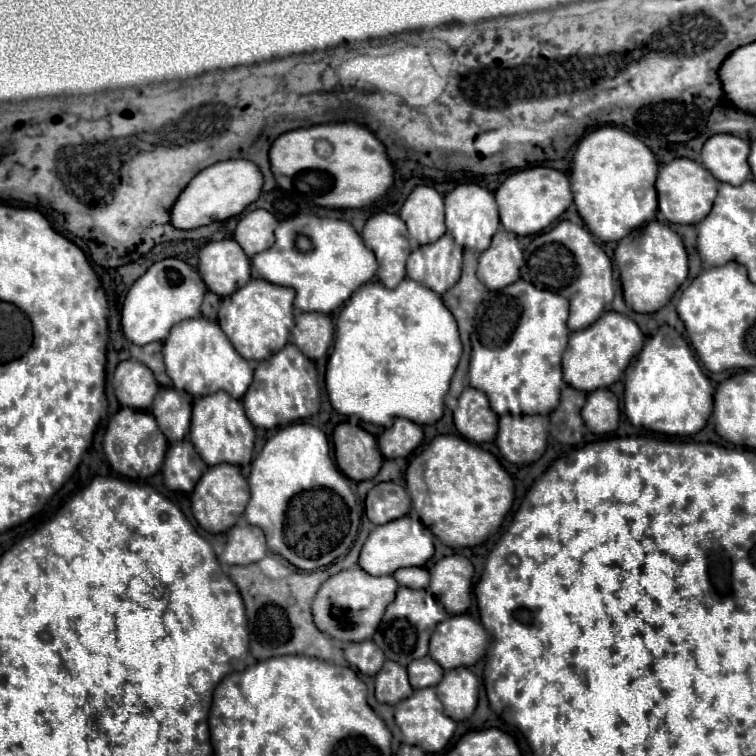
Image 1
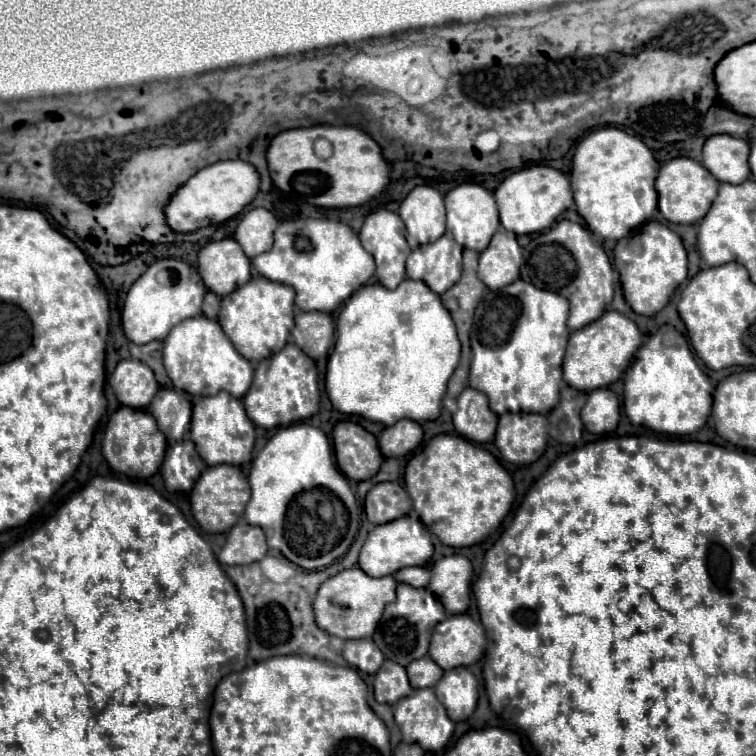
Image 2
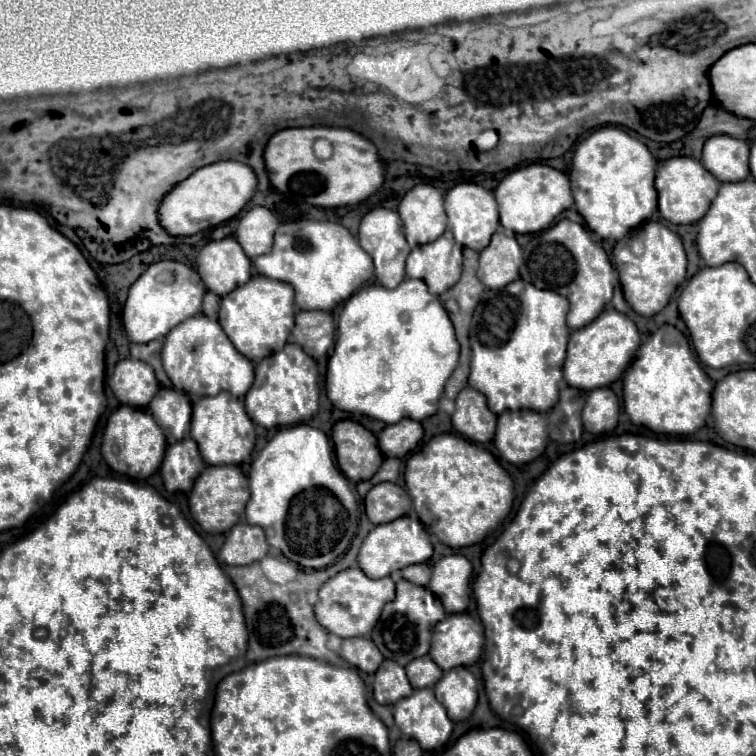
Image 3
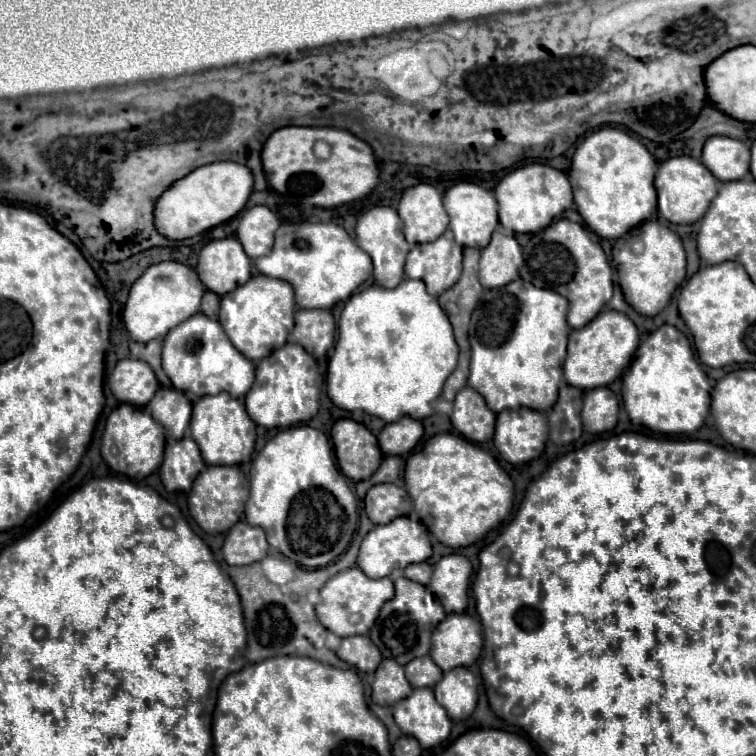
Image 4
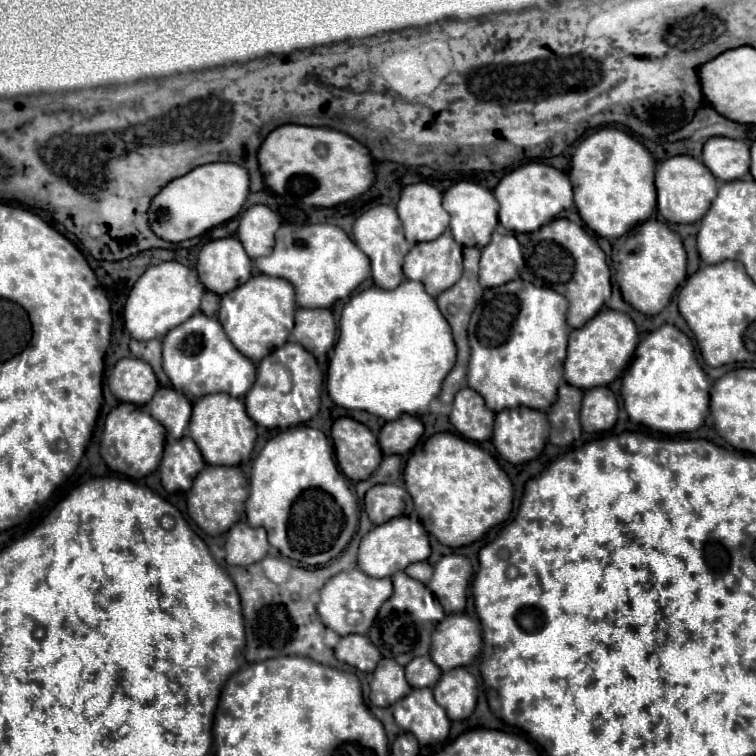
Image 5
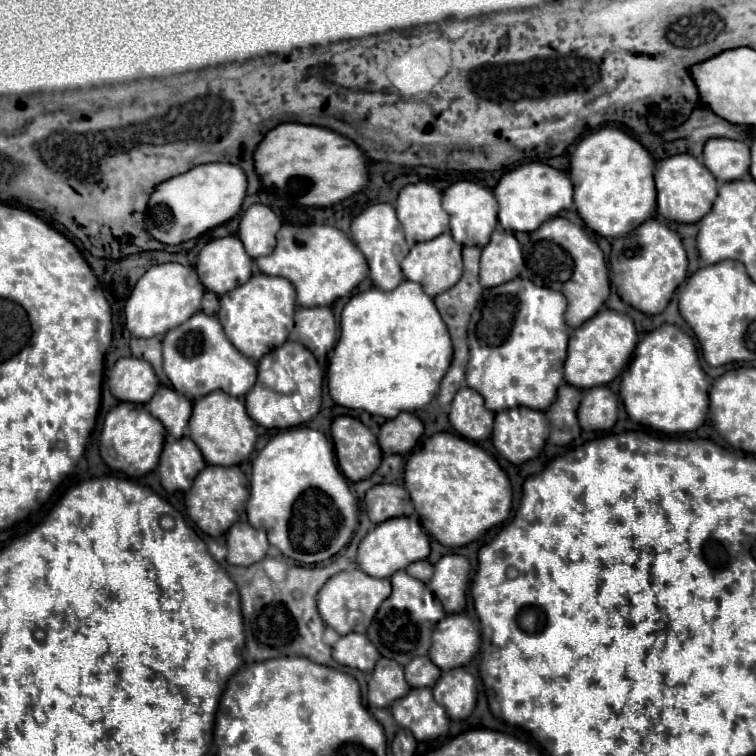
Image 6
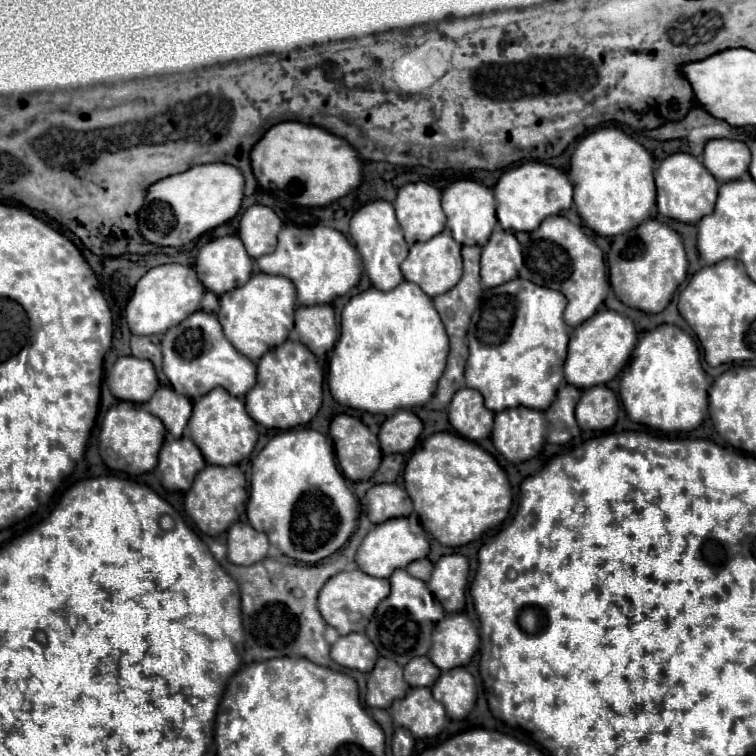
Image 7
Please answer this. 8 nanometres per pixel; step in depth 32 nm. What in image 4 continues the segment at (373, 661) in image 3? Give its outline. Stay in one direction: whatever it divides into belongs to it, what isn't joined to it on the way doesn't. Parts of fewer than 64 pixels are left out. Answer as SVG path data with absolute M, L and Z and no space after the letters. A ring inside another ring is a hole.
M368 636L342 638L342 642L336 650L336 656L362 672L374 672L382 660L380 650L372 644L372 640Z

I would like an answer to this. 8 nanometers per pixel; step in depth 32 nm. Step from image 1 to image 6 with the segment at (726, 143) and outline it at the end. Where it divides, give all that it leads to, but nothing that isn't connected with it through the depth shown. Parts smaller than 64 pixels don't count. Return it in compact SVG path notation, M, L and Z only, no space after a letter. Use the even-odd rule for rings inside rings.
M712 138L704 146L704 166L720 182L740 180L750 168L750 149L738 140Z

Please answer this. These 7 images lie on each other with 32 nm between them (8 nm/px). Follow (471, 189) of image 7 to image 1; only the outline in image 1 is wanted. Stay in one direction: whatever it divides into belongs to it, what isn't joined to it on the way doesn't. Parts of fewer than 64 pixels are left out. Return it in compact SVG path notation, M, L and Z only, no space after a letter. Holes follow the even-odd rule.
M459 184L450 194L446 194L444 204L446 204L446 228L456 240L456 244L474 252L484 252L484 248L488 248L492 236L500 228L494 193L478 184Z

